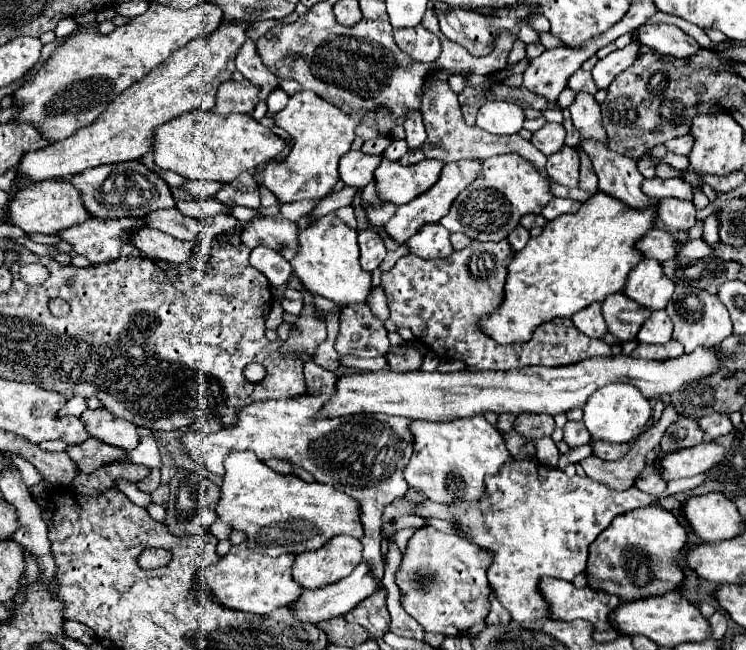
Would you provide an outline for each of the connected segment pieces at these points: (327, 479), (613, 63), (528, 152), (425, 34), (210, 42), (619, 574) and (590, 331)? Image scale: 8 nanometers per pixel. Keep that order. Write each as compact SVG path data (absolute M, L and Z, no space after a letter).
M299 395L293 399L277 399L277 401L261 401L243 407L237 413L237 423L231 427L223 427L215 433L203 433L203 431L193 431L191 427L185 427L181 433L181 449L185 455L193 457L203 469L209 473L221 475L223 473L223 461L229 453L233 451L253 451L257 453L259 461L269 461L269 459L283 459L291 465L303 467L309 471L319 483L329 483L337 491L347 493L349 497L357 499L361 505L361 525L365 535L361 537L363 545L363 561L369 565L369 571L373 577L377 577L379 589L385 589L381 585L383 579L383 561L381 561L381 513L387 503L393 499L401 497L409 487L403 481L403 469L409 463L411 457L411 443L413 435L409 433L409 419L405 417L389 417L389 415L349 415L349 417L337 417L329 421L315 421L313 417L317 415L317 409L327 401L327 395Z
M631 41L625 49L613 51L613 53L609 53L605 59L601 59L601 61L593 67L593 71L591 71L597 89L609 89L611 81L613 81L619 73L623 73L629 65L633 65L633 61L637 59L637 49L639 49L639 43L637 43L637 41Z
M433 79L425 81L421 113L423 113L423 123L427 129L427 139L423 141L421 149L423 149L427 159L451 163L451 161L461 161L461 159L487 159L487 157L503 155L503 153L517 153L517 155L529 159L533 165L537 165L543 171L545 179L549 181L549 177L545 173L545 155L541 151L537 151L531 141L525 141L521 135L497 137L493 133L485 133L483 129L467 125L463 115L461 115L457 93L451 91L447 81L433 81Z
M417 25L413 29L395 29L395 43L403 53L407 53L419 63L437 61L441 51L439 39L433 33L429 33L423 25Z
M235 21L235 25L219 25L209 37L195 39L177 49L169 61L161 63L147 77L125 89L107 111L103 111L93 125L75 131L71 137L47 145L39 151L23 153L17 165L15 183L29 179L31 183L47 179L71 179L89 167L111 165L121 161L141 159L151 149L155 127L187 113L191 109L211 109L215 105L217 87L231 79L235 71L235 55L247 41L247 23Z
M641 507L621 517L615 517L609 527L589 547L589 559L585 575L589 573L589 587L609 595L617 595L621 601L643 599L651 595L663 595L683 581L683 569L677 563L681 549L687 543L687 533L679 521L663 507Z
M589 305L589 309L583 309L581 313L575 313L571 319L573 319L573 325L581 333L585 333L587 337L603 339L603 335L607 333L605 319L601 317L601 305Z

